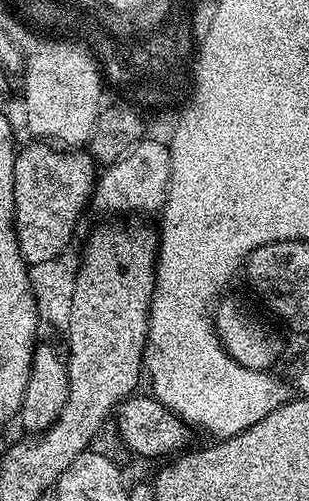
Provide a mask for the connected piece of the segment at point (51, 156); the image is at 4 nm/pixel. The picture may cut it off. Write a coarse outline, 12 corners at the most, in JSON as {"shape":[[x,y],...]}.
{"shape":[[23,144],[16,239],[27,266],[67,252],[96,184],[89,152]]}

